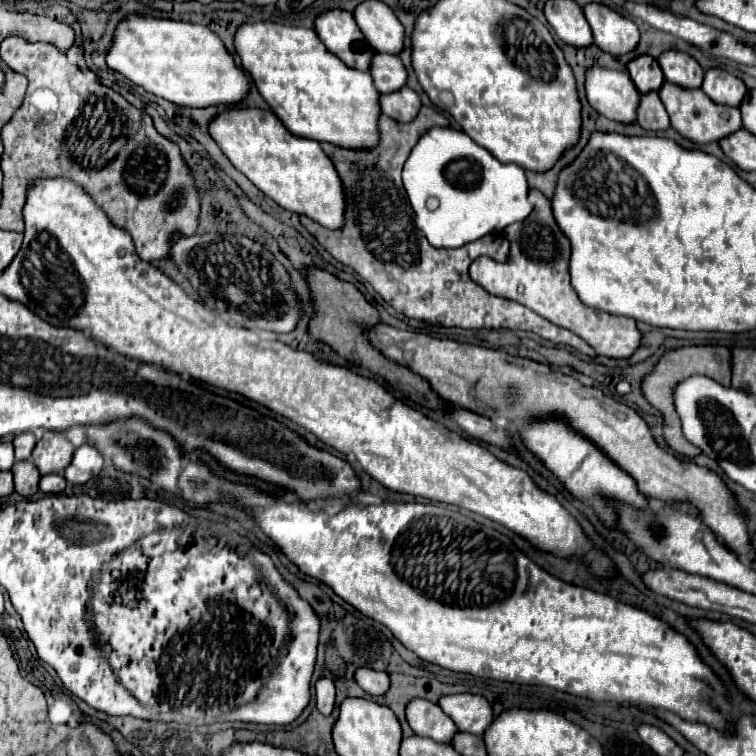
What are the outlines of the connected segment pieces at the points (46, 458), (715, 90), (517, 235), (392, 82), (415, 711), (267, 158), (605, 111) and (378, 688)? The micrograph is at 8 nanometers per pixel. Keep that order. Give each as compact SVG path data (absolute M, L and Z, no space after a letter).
M46 431L46 435L34 447L32 461L42 475L48 475L48 473L62 475L64 469L70 465L72 455L74 455L74 445L66 439L64 433Z
M718 67L706 71L704 83L702 83L702 91L714 103L728 105L728 107L740 107L744 95L748 93L746 85L738 77L726 73L724 69L718 69Z
M530 191L534 211L526 221L518 221L504 229L506 237L510 239L510 261L496 263L490 257L478 257L470 265L470 277L482 285L488 293L518 301L524 307L532 309L540 317L576 333L588 345L596 349L598 355L612 357L612 359L628 359L640 347L642 333L636 327L634 319L616 317L610 313L602 313L580 303L576 291L570 285L568 261L570 261L570 241L560 231L554 215L552 203L542 195L542 191Z
M376 53L372 61L370 75L374 77L374 85L380 93L394 93L408 83L408 73L400 61L400 57Z
M414 699L406 707L406 717L410 727L420 737L430 737L438 743L452 743L458 733L456 723L432 701Z
M228 107L210 123L210 135L232 165L282 209L306 215L326 229L342 229L346 197L342 179L320 143L294 137L272 111Z
M592 67L586 73L588 103L604 117L630 125L636 123L640 93L626 73Z
M358 669L356 671L356 683L370 695L384 695L390 687L390 675L384 671L374 671L374 669Z

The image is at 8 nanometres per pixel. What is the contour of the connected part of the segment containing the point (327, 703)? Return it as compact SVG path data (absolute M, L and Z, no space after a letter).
M320 679L316 683L316 707L322 715L332 715L336 703L336 689L330 679Z

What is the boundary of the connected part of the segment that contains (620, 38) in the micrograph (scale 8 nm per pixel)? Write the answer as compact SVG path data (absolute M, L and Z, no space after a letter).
M598 3L586 5L584 15L592 27L594 43L602 51L610 53L612 57L620 57L636 49L640 41L640 33L638 33L638 27L630 19Z

